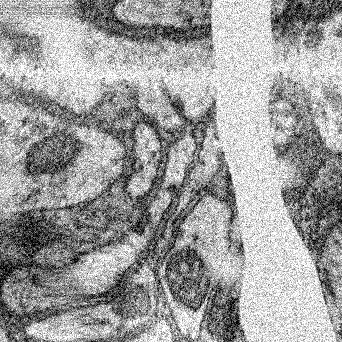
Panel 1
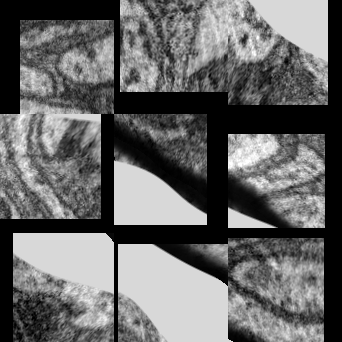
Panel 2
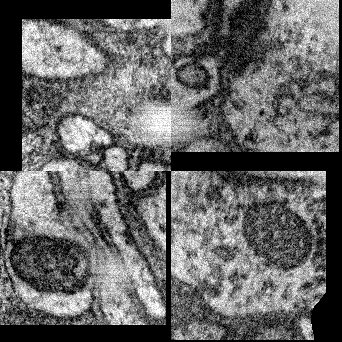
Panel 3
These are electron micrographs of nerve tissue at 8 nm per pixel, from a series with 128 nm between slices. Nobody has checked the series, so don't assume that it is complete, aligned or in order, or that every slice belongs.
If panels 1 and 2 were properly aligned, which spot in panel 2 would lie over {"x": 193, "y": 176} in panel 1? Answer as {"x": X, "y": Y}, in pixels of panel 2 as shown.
{"x": 3, "y": 124}

